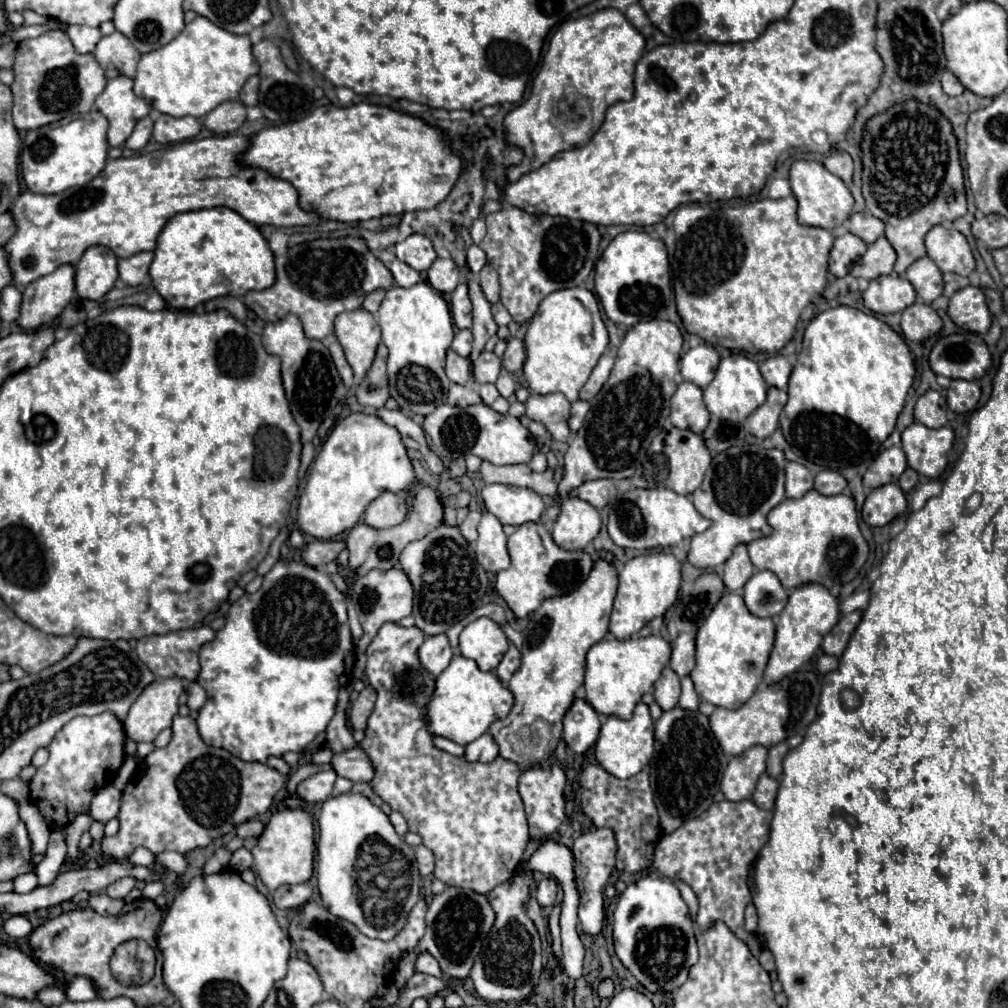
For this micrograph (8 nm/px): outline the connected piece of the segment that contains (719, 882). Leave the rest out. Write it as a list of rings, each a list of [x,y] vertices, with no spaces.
[[[744,799],[738,803],[720,801],[712,803],[708,811],[702,815],[684,821],[676,831],[664,835],[654,853],[654,871],[656,875],[664,875],[674,879],[674,873],[680,881],[690,885],[698,897],[700,909],[696,915],[698,927],[704,931],[716,919],[724,921],[730,931],[742,939],[754,957],[760,955],[762,947],[754,933],[744,929],[744,909],[752,901],[752,893],[748,887],[750,865],[758,857],[760,849],[768,841],[772,811],[764,811],[756,807],[752,799]]]

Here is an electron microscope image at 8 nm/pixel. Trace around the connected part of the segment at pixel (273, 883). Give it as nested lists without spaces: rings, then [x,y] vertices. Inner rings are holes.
[[[304,809],[276,811],[252,849],[254,869],[270,891],[284,883],[304,883],[314,873],[314,819]]]

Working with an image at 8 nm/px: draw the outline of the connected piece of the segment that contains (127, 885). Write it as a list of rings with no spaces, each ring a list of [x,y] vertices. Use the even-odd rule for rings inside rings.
[[[122,877],[120,881],[114,881],[112,885],[108,885],[106,887],[106,893],[110,895],[110,897],[114,897],[114,899],[122,899],[122,897],[126,897],[132,889],[134,889],[134,885],[136,885],[136,879],[134,877]]]

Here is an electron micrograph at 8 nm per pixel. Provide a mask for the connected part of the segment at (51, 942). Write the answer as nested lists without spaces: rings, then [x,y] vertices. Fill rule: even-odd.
[[[138,899],[130,907],[136,907],[136,909],[126,909],[126,913],[116,917],[102,917],[92,909],[76,909],[70,913],[62,913],[60,917],[46,921],[30,935],[30,947],[42,963],[54,965],[66,977],[74,977],[74,975],[90,977],[96,983],[102,999],[130,997],[138,1007],[152,1007],[152,1005],[170,1007],[174,1003],[174,997],[162,981],[146,983],[140,987],[126,987],[118,983],[110,973],[110,957],[120,943],[130,939],[142,939],[154,945],[156,941],[156,931],[162,921],[162,913],[156,907],[156,903],[152,903],[150,899]]]

